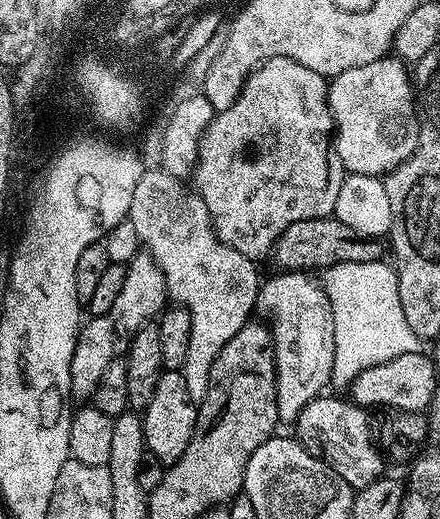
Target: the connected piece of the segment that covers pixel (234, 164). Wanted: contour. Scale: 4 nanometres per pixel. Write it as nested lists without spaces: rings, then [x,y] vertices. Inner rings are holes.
[[[274,56],[264,60],[248,76],[247,81],[243,84],[241,94],[233,102],[233,106],[216,112],[211,125],[205,130],[203,141],[199,144],[199,162],[195,165],[193,173],[193,187],[209,210],[209,218],[213,227],[215,227],[216,234],[219,235],[219,240],[233,246],[233,250],[245,254],[253,261],[262,261],[262,256],[270,257],[277,238],[285,230],[289,230],[289,226],[293,226],[293,222],[329,216],[335,211],[337,194],[341,190],[345,169],[333,143],[335,120],[331,116],[331,107],[327,105],[328,87],[328,81],[321,74],[317,74],[317,70],[309,70],[309,66],[301,66],[301,62],[297,62],[293,58]]]

